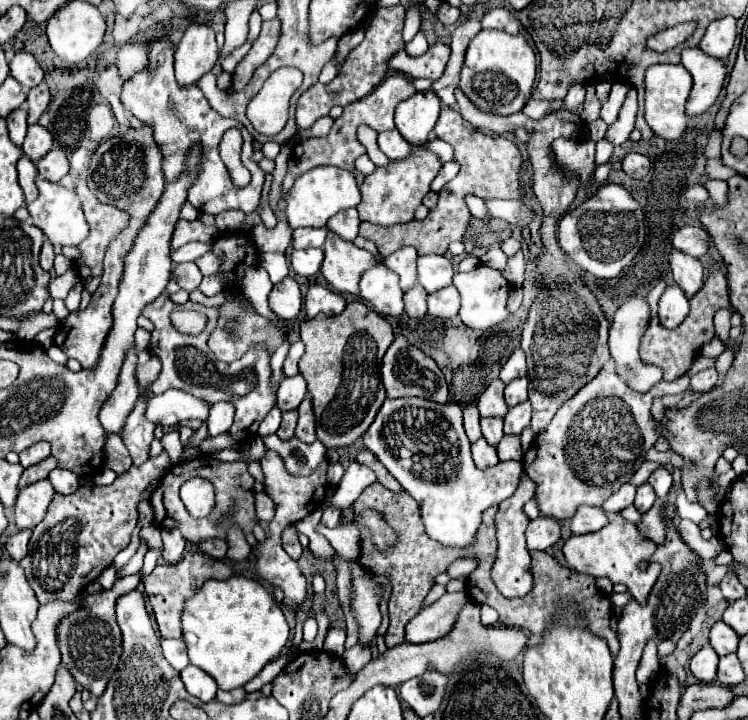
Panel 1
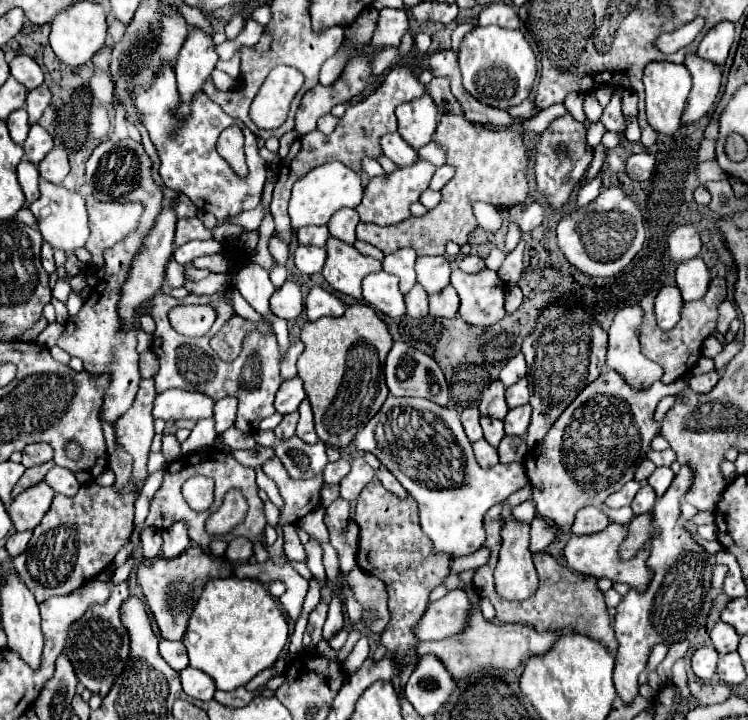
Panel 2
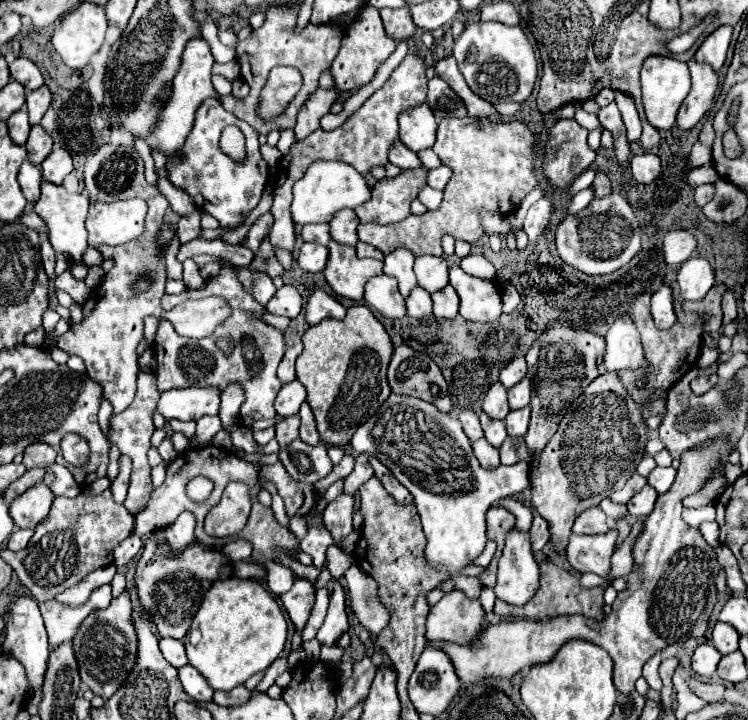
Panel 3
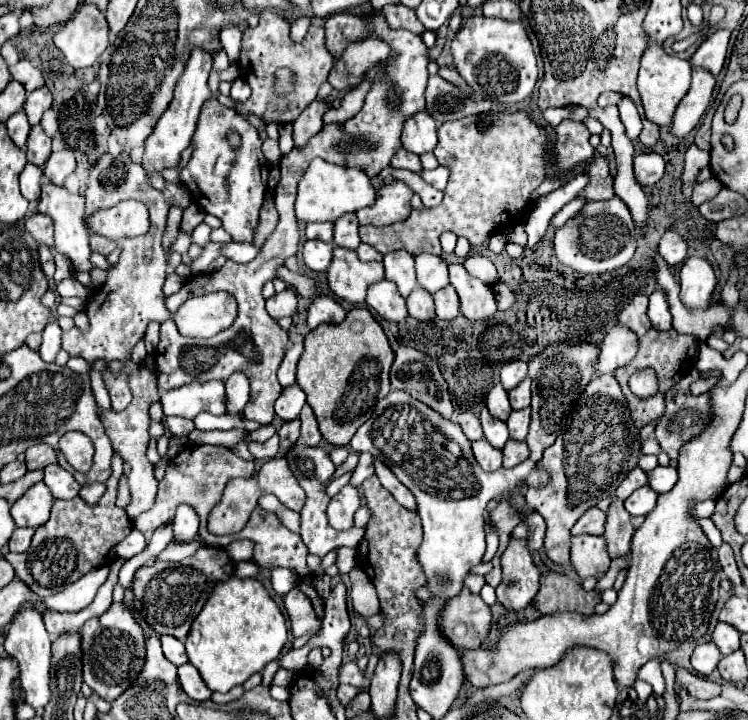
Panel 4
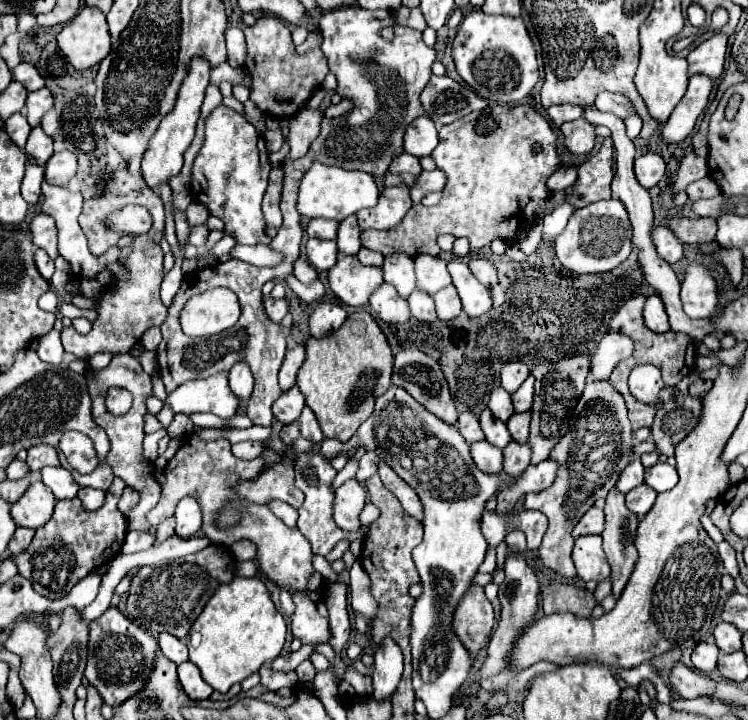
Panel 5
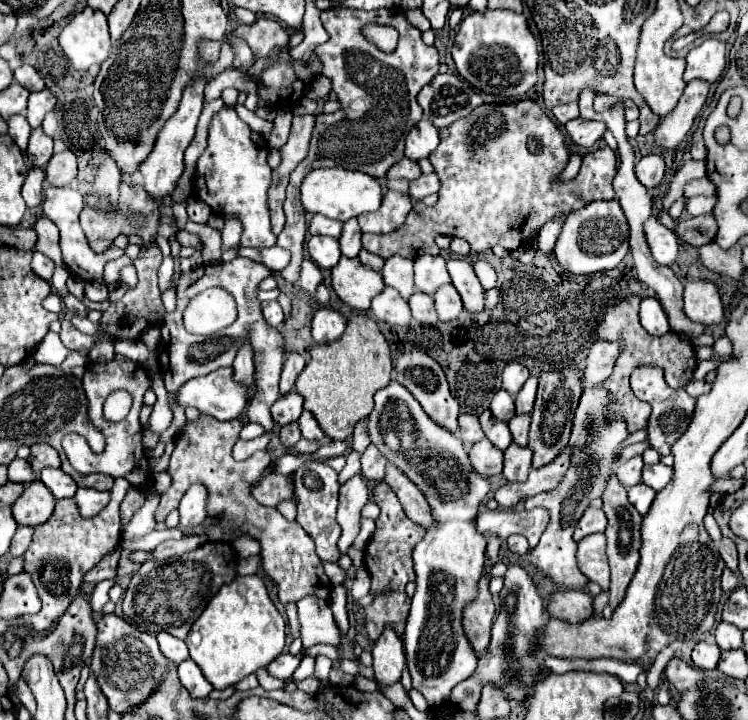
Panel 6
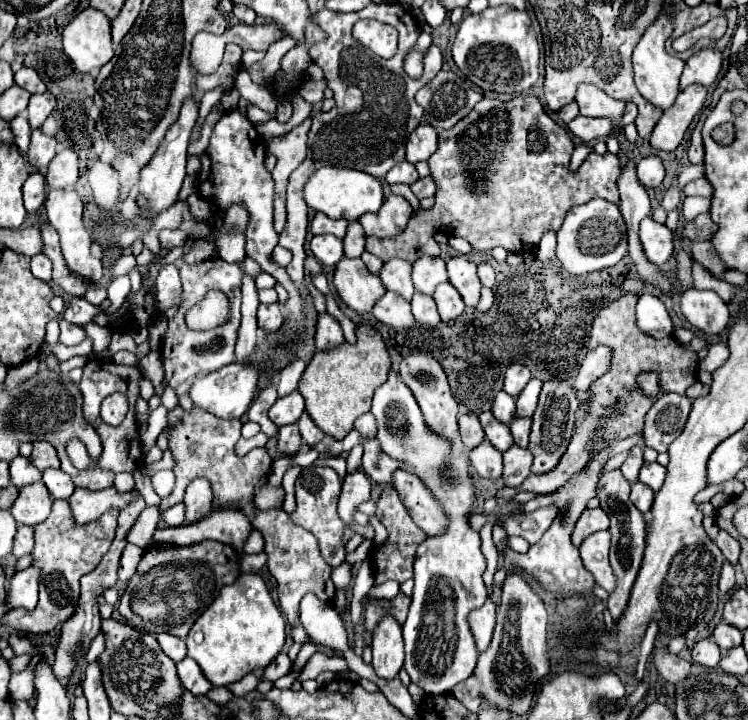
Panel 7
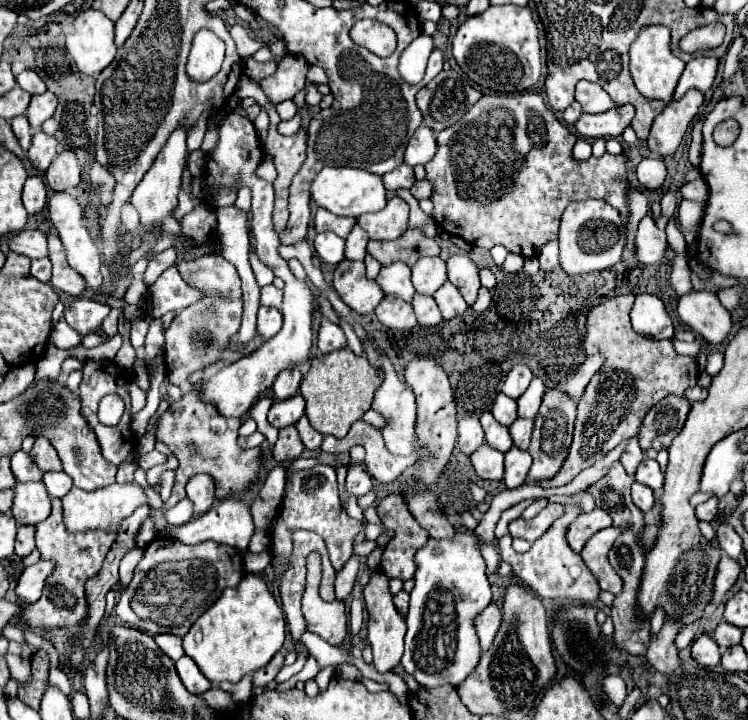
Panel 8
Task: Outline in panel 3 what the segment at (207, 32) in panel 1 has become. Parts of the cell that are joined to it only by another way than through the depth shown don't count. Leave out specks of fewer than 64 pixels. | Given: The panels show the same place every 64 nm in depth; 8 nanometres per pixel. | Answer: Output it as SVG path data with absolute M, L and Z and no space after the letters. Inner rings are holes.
M192 38L192 42L188 42L188 46L184 48L184 54L182 54L182 64L174 76L174 90L172 90L172 98L170 102L166 104L166 108L162 110L162 118L158 120L158 126L156 130L148 136L148 144L156 150L160 150L162 154L170 156L172 152L176 152L188 132L192 130L192 124L194 124L194 112L196 108L200 106L200 102L204 98L213 97L217 98L218 93L212 88L212 82L210 82L210 76L212 76L212 64L214 64L214 56L210 52L210 46L204 38Z

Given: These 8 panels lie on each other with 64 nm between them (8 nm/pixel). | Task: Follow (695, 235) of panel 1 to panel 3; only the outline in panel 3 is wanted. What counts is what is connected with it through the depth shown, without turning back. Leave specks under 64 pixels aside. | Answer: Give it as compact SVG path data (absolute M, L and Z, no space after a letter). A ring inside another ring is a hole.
M674 230L668 232L662 244L664 258L670 266L684 264L696 250L696 238L690 230Z

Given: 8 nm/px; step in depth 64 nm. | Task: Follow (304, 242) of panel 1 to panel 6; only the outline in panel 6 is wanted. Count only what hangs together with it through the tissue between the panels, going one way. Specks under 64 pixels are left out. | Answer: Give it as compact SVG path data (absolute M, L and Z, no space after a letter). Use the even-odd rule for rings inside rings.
M316 214L310 220L310 224L308 224L308 232L312 236L332 236L332 238L338 238L340 232L342 232L342 222L340 220L330 220L326 216Z

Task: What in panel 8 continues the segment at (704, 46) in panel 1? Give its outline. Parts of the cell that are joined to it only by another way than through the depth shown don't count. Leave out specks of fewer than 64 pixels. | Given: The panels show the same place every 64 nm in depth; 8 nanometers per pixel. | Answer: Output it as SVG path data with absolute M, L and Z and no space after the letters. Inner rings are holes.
M700 56L700 58L692 58L682 76L680 76L680 82L676 86L676 94L674 94L674 100L682 98L686 94L686 90L690 88L698 88L702 92L706 92L714 78L716 78L716 70L718 70L718 60L714 56Z

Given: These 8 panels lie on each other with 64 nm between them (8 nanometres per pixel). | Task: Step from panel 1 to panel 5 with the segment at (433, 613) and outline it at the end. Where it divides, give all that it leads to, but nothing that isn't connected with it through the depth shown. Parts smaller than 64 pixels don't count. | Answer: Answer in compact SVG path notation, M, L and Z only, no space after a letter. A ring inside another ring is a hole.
M468 588L454 610L452 628L472 656L476 656L488 644L494 628L494 610L484 596L484 588Z

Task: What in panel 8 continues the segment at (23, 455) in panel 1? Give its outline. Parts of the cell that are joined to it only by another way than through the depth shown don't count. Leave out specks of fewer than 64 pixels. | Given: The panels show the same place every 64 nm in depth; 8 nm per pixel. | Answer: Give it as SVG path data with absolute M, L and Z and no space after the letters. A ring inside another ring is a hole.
M36 438L30 456L32 456L32 460L36 464L40 464L40 470L44 470L44 472L48 472L48 470L62 470L60 458L58 458L54 446L46 438Z

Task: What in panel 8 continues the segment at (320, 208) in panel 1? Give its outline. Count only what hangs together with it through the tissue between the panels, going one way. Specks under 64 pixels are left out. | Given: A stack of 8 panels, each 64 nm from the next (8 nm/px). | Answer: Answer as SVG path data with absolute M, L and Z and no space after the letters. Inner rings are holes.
M326 166L314 178L314 182L310 186L310 198L316 202L316 206L326 208L326 210L330 210L336 216L358 218L360 214L378 212L378 210L382 210L386 206L386 188L384 188L380 176L370 174L366 170Z

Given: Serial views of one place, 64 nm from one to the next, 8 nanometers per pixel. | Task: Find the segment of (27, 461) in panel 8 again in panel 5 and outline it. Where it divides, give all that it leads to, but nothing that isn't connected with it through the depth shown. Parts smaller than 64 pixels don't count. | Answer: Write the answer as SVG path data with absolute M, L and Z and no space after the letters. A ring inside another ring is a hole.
M18 458L6 468L6 478L8 480L18 480L18 478L24 478L26 474L28 474L28 466L26 466L26 462L22 462Z

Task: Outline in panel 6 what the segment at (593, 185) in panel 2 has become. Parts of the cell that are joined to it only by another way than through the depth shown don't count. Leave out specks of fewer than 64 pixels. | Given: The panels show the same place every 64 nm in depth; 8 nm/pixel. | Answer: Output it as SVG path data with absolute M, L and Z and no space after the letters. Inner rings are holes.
M562 216L562 218L552 218L552 220L548 220L548 222L540 228L540 232L538 232L538 248L540 248L544 254L552 252L552 248L554 248L554 244L556 244L556 238L560 236L560 230L562 230L562 226L564 226L564 220L566 220L566 216Z

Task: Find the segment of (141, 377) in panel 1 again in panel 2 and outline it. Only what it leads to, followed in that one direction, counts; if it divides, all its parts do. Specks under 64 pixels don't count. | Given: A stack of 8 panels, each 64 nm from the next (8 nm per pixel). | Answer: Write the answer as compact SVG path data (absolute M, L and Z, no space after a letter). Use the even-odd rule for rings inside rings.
M146 350L140 354L140 376L142 378L154 378L158 372L158 358L152 350Z

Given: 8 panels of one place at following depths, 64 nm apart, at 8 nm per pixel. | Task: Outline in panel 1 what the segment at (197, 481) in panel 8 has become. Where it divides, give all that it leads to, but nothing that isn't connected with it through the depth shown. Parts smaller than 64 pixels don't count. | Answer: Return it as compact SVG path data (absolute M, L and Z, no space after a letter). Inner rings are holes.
M178 528L162 530L162 542L164 542L162 558L166 560L166 564L180 562L180 558L184 556L184 548L186 548L186 542L184 542L180 530Z

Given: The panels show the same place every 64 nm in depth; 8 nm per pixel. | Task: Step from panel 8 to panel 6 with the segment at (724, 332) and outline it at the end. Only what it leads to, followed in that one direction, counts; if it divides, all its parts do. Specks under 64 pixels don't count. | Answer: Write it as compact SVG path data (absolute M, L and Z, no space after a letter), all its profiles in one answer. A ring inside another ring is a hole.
M694 278L684 286L684 312L690 320L706 326L718 324L724 316L720 294L712 282Z

